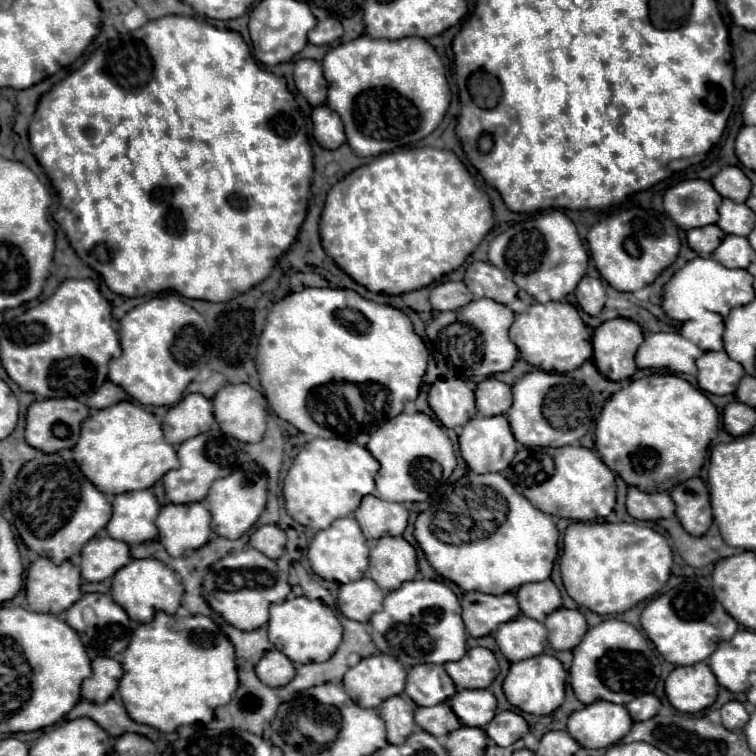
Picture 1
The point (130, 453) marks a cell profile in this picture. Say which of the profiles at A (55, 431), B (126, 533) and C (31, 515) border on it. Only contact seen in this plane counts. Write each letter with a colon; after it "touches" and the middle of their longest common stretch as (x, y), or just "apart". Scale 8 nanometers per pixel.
A: touches (80, 430)
B: touches (131, 491)
C: touches (87, 478)

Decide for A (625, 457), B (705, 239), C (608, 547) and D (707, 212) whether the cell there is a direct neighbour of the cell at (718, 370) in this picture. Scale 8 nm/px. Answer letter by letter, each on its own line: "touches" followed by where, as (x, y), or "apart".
A: touches (701, 390)
B: apart
C: apart
D: apart

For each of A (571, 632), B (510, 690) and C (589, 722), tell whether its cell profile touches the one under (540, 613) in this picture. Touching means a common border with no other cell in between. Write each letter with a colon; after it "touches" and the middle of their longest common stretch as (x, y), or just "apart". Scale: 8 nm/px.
A: touches (550, 613)
B: apart
C: apart

